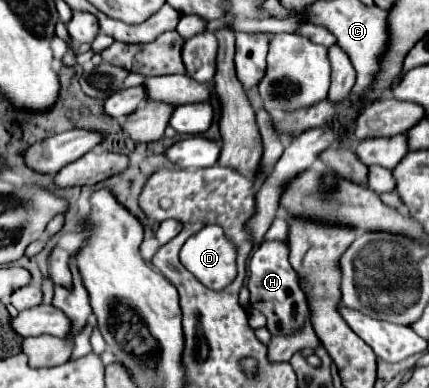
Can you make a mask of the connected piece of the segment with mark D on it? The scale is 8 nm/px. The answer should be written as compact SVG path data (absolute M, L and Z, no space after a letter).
M219 226L195 232L179 252L181 264L207 288L223 290L235 276L235 248Z

